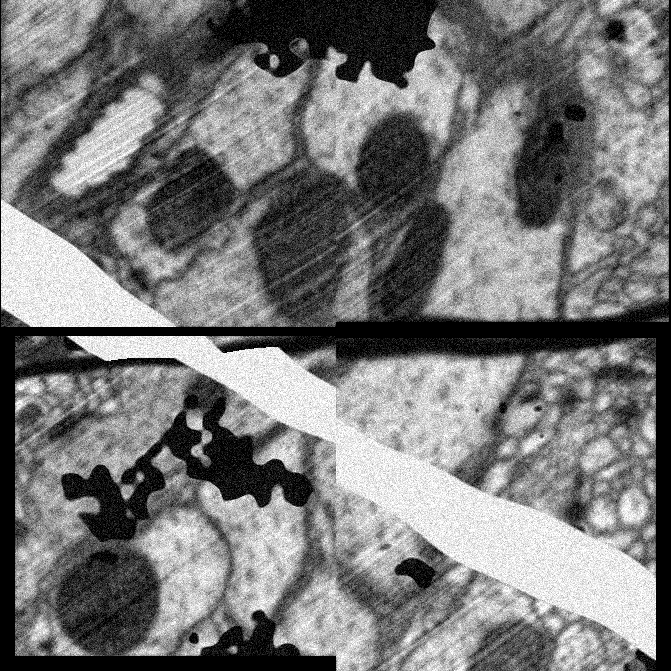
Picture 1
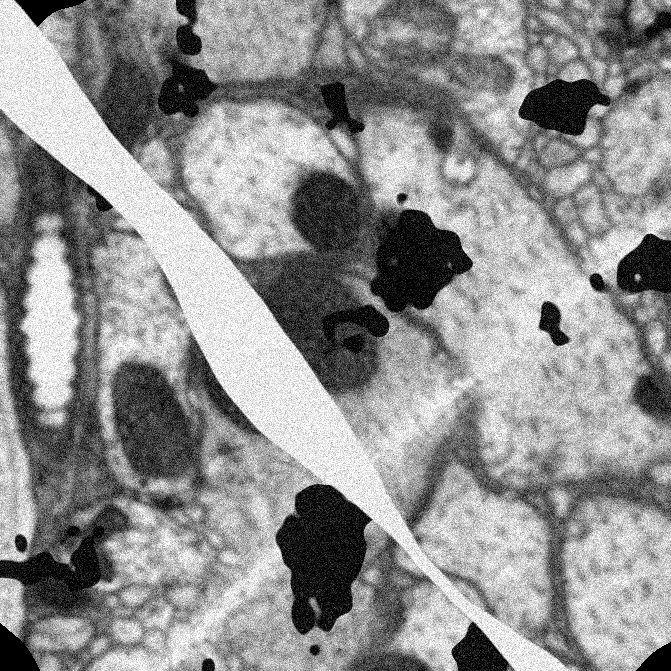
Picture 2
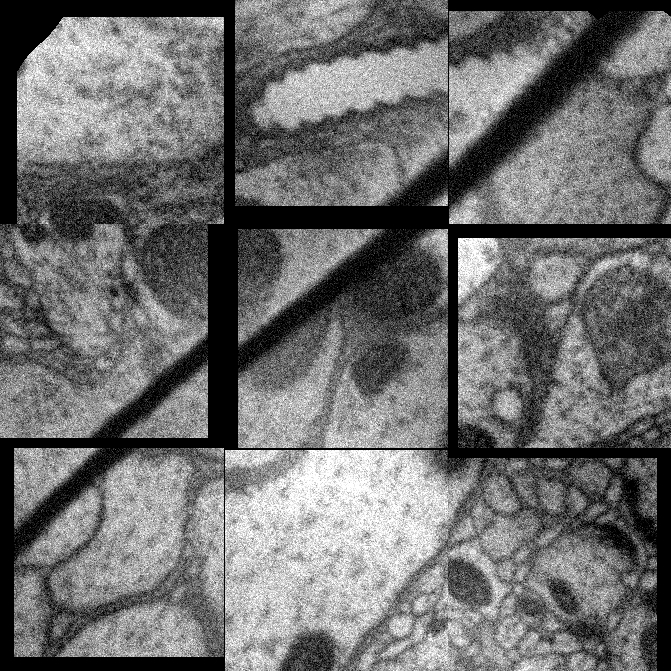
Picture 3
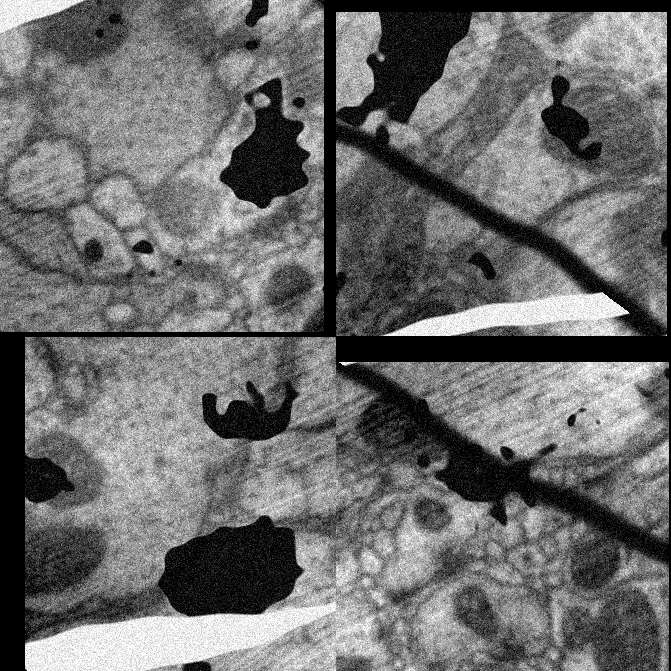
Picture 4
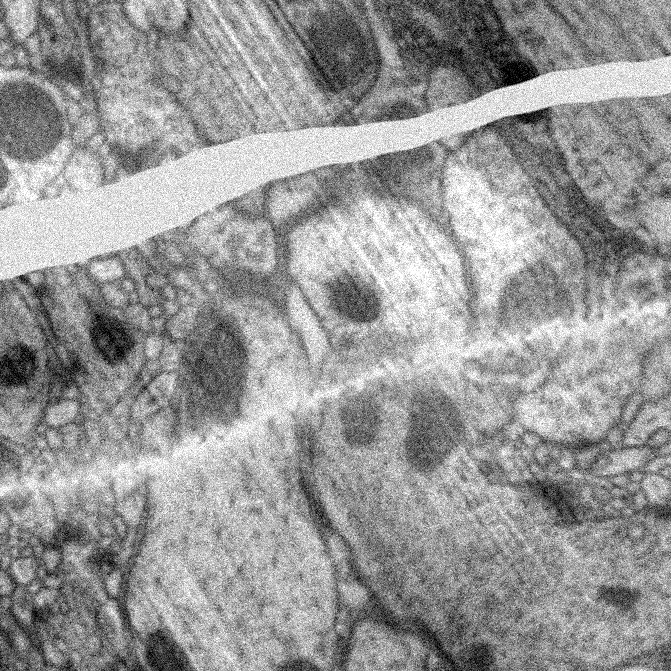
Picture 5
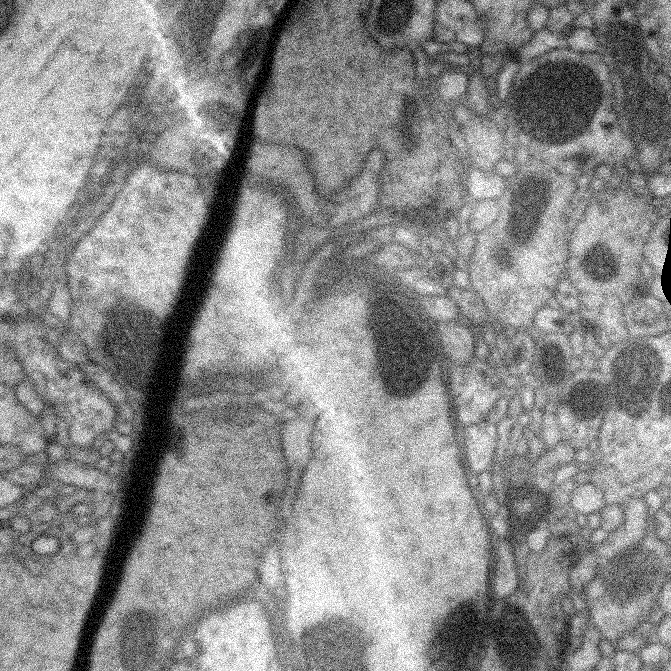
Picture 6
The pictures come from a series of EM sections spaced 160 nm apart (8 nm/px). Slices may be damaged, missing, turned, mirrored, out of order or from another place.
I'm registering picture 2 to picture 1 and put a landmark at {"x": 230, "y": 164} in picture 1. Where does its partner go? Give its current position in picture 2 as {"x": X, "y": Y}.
{"x": 148, "y": 343}

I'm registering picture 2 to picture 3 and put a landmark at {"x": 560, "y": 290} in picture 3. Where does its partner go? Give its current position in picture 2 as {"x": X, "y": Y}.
{"x": 358, "y": 93}

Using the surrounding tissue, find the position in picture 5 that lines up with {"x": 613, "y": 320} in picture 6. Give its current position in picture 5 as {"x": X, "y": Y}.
{"x": 17, "y": 418}

